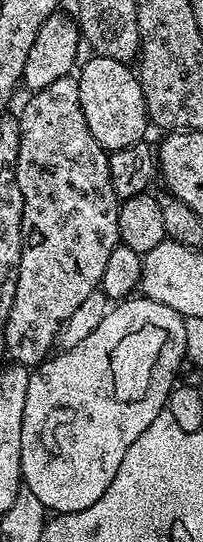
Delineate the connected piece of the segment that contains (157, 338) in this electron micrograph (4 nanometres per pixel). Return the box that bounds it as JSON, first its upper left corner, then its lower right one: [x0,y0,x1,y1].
[20,295,186,515]

